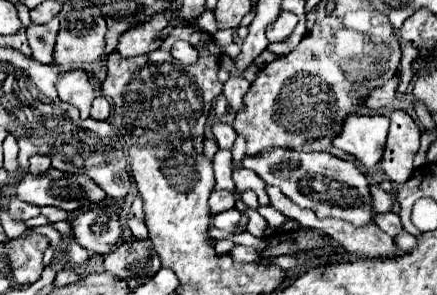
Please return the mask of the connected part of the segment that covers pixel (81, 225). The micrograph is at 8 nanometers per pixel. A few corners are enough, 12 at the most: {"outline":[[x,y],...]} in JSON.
{"outline":[[114,205],[72,221],[76,243],[92,255],[114,251],[122,225]]}

